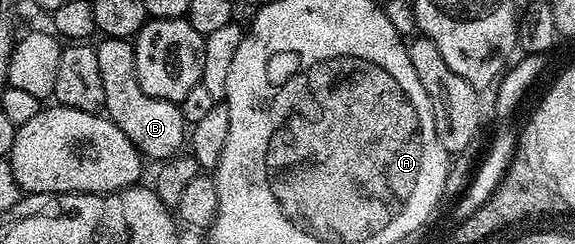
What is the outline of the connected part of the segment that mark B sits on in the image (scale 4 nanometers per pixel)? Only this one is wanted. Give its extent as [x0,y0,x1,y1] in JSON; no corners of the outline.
[94,37,188,159]

